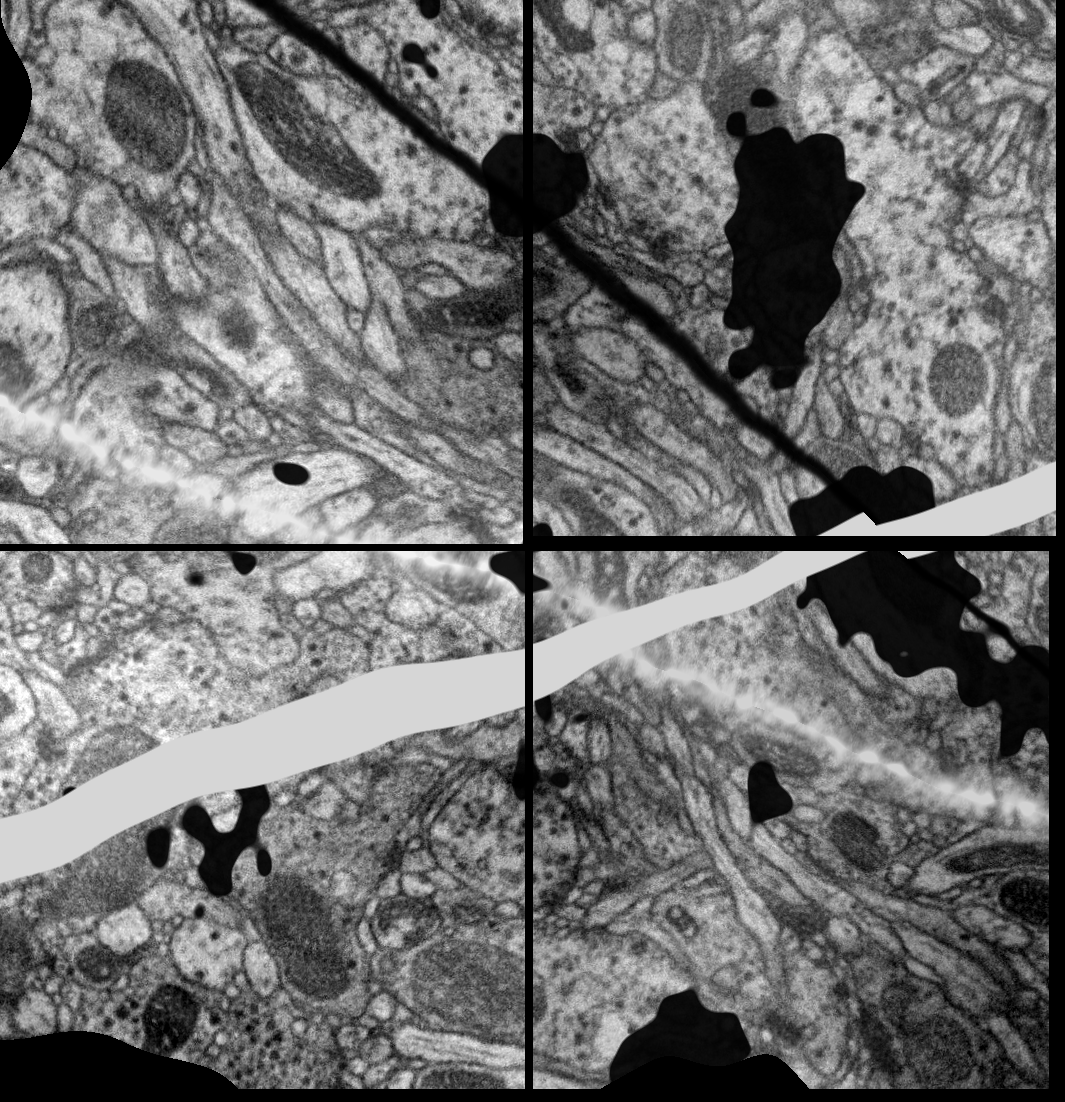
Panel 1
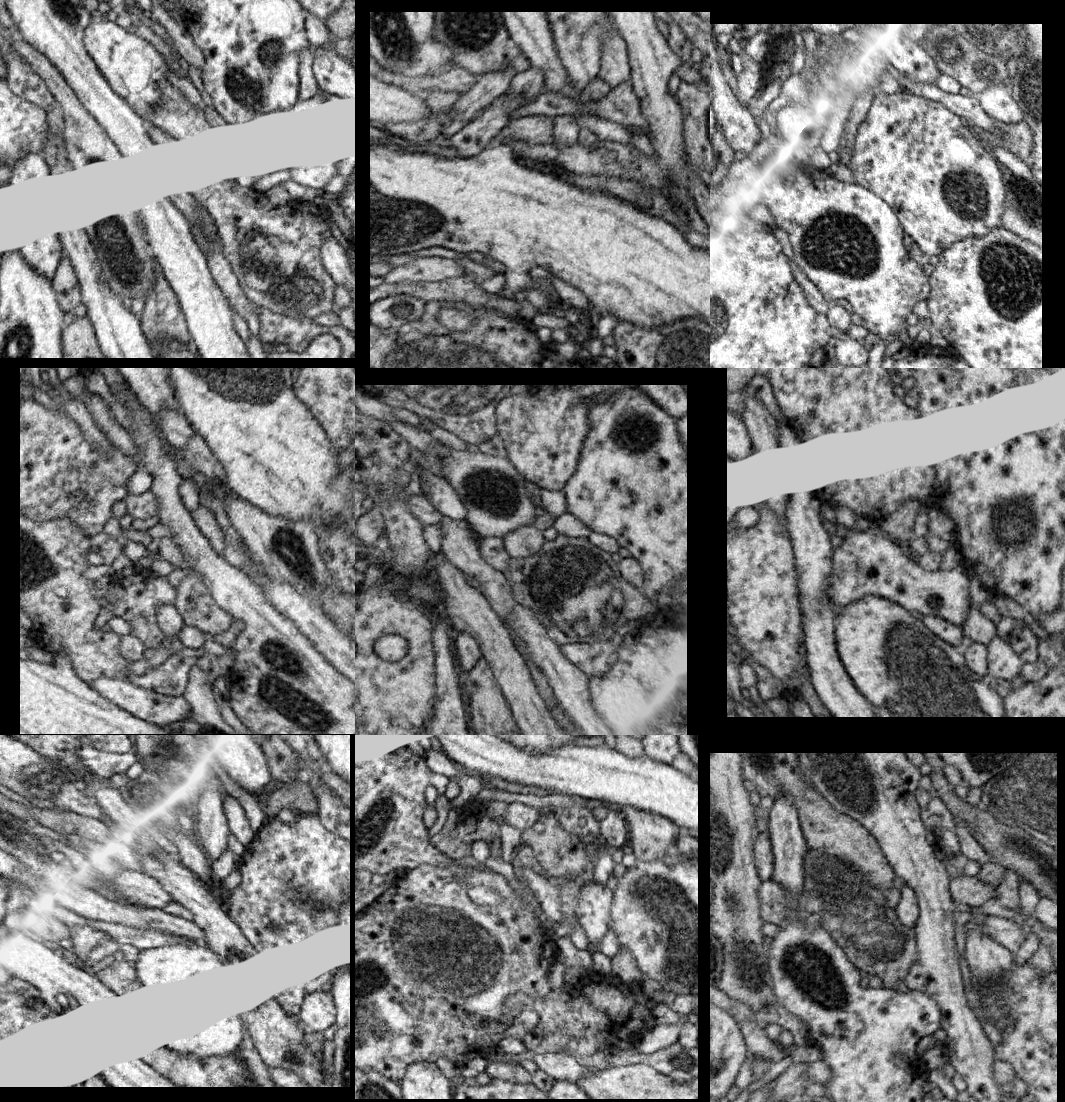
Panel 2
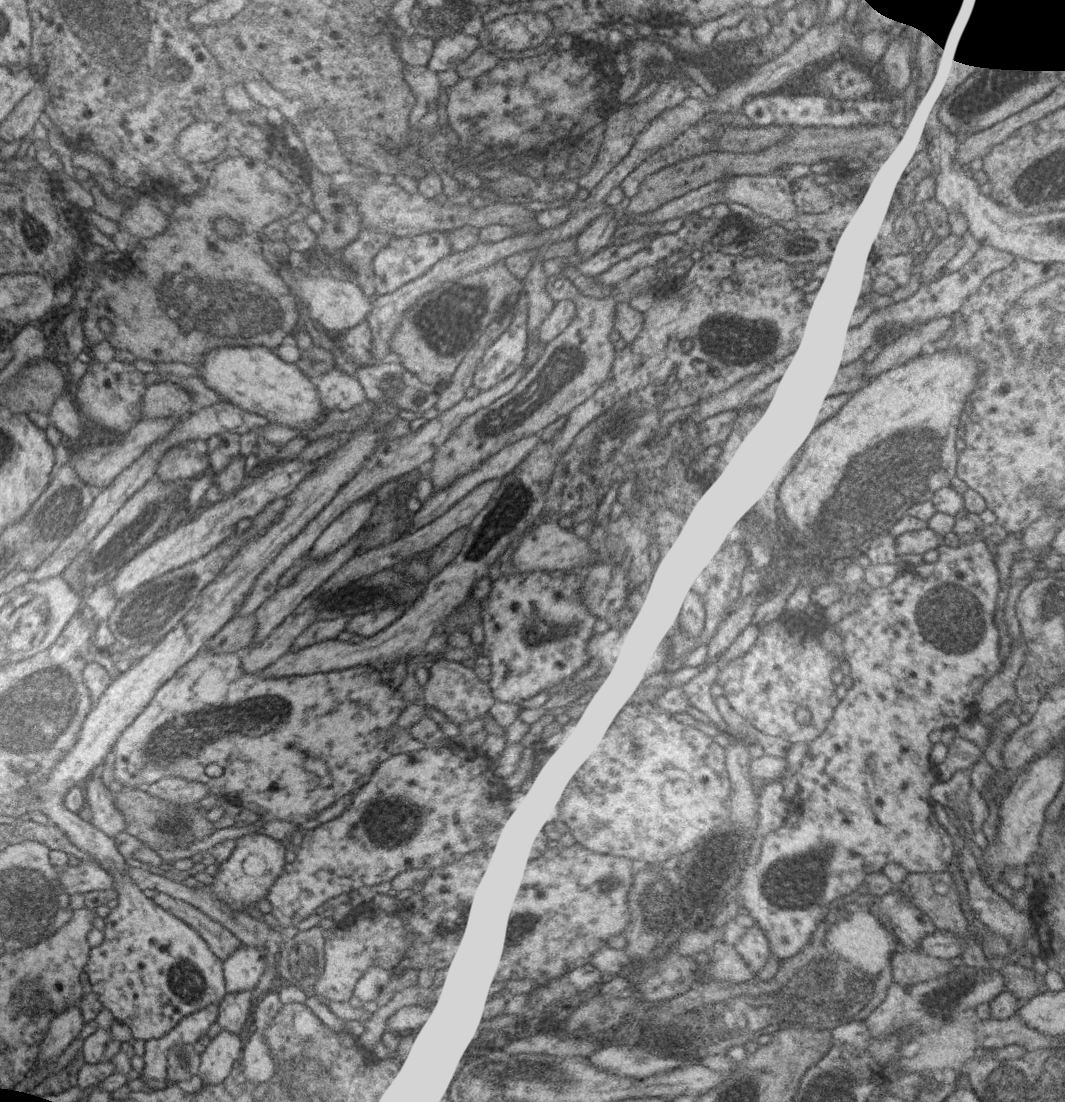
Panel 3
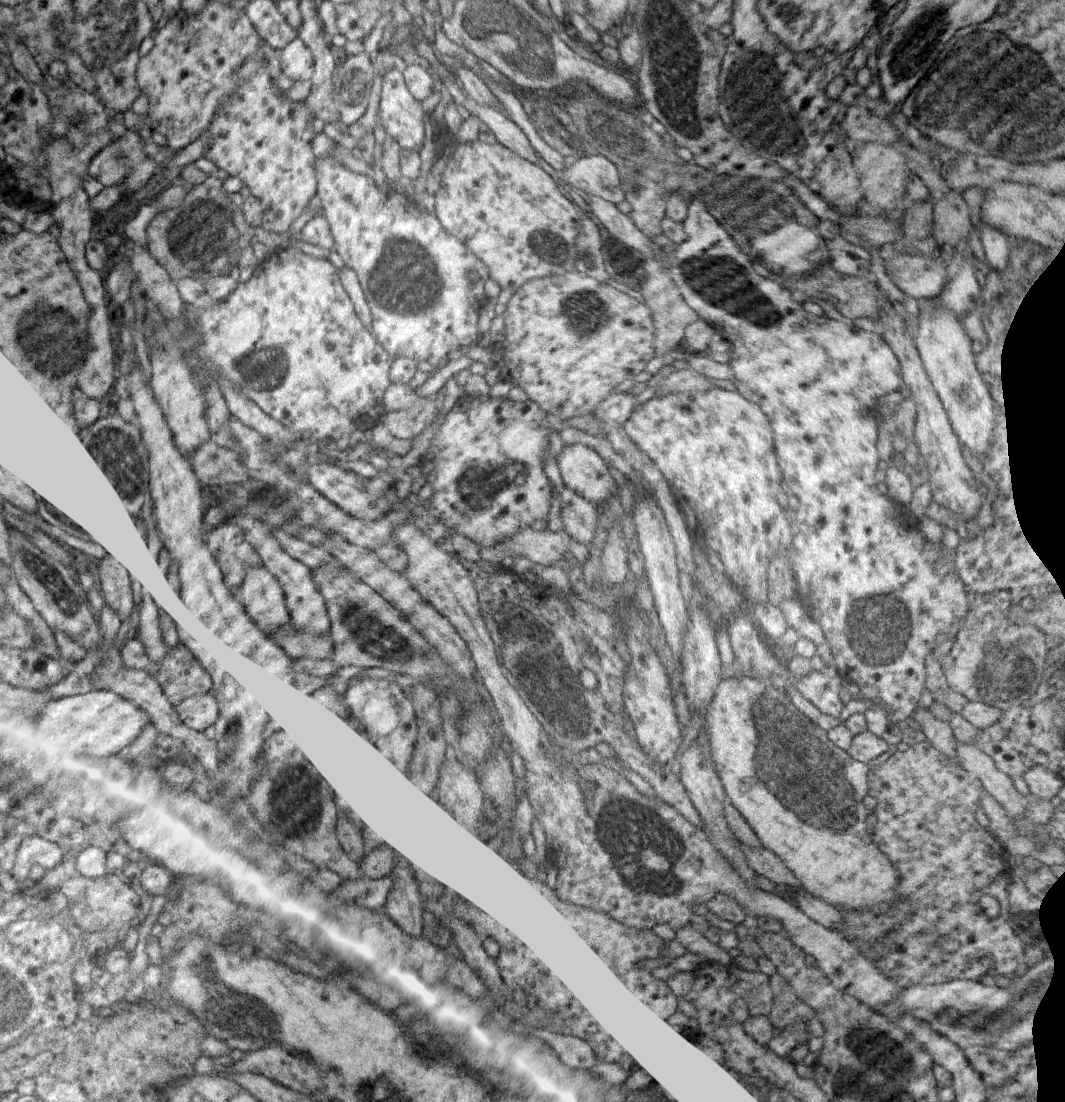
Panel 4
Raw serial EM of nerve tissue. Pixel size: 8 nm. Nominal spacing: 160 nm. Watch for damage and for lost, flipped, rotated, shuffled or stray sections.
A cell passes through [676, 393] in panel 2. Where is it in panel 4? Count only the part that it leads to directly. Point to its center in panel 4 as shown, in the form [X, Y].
[273, 27]

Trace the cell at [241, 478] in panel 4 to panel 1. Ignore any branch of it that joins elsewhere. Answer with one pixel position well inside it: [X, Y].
[301, 233]

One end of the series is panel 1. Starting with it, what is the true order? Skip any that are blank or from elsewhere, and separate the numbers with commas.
1, 3, 4, 2

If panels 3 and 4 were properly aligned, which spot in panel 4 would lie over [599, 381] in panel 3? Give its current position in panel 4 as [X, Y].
[510, 718]

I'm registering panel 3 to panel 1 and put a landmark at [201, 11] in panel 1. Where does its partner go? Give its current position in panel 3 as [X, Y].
[67, 809]

